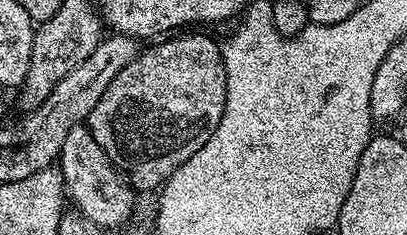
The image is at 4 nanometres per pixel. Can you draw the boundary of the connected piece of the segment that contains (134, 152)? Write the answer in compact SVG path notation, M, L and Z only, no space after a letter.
M194 32L147 45L150 47L145 47L128 68L120 68L90 113L88 125L96 144L104 148L135 191L161 188L216 132L216 124L224 116L228 80L222 46L206 34L190 33Z

